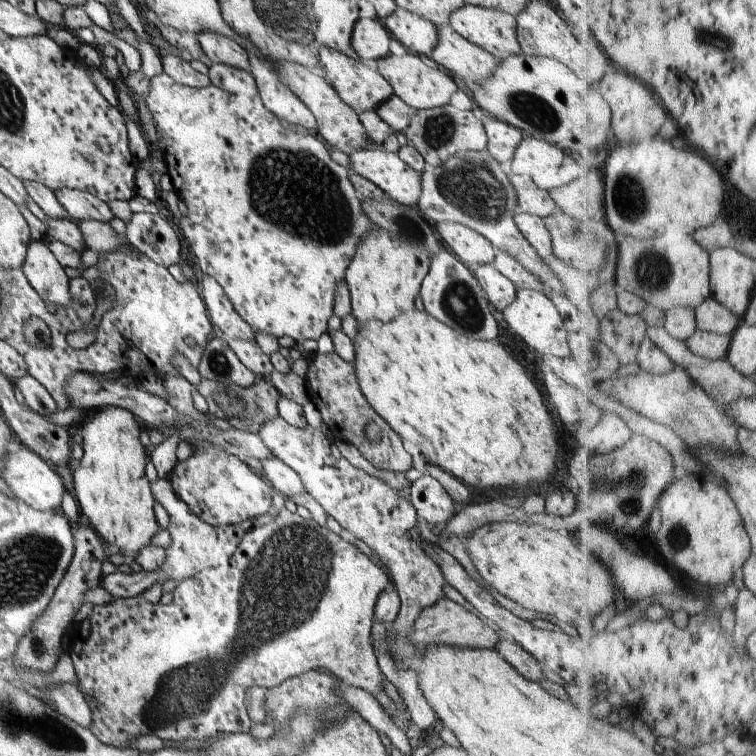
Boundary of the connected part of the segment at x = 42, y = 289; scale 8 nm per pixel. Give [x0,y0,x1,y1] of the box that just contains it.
[21,239,70,306]

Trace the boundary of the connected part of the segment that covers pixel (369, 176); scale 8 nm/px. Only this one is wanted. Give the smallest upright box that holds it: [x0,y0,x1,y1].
[348,148,420,206]

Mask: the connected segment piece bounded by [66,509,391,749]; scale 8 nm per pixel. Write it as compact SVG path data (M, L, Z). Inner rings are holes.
M287 509L282 510L280 514L282 516L278 516L274 522L270 522L266 526L255 526L245 532L238 548L225 563L179 581L173 590L173 598L169 605L153 605L146 602L146 598L136 595L127 599L116 599L109 605L95 605L88 618L70 624L66 630L70 639L67 652L73 662L77 686L92 711L92 722L89 729L100 742L119 749L126 749L134 737L147 734L158 736L166 742L181 743L190 739L211 741L220 732L249 733L252 722L245 707L245 695L248 689L278 686L287 678L314 671L317 668L328 668L343 684L368 691L374 696L383 689L382 671L373 649L371 628L375 623L374 611L378 597L382 591L391 587L389 574L334 530L330 530L328 527L322 528L313 519L304 520L300 514L293 514ZM148 610L152 610L152 614L158 610L158 614L162 618L152 618L152 616L148 618L148 614L150 614Z

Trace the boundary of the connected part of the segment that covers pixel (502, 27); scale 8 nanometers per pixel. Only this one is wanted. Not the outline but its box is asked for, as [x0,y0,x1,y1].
[449,4,523,60]

